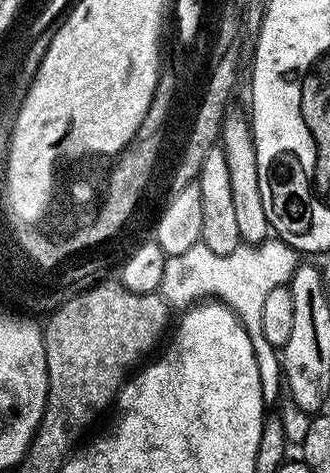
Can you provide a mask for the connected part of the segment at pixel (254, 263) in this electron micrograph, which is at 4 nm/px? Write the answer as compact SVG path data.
M269 237L256 246L241 243L227 256L217 255L200 241L181 255L167 257L162 273L159 293L168 304L179 305L183 309L204 299L214 299L226 305L239 318L253 343L262 383L263 404L267 407L271 407L278 399L279 391L282 392L283 372L278 350L263 333L263 308L269 291L290 284L300 263L298 250L276 237Z

